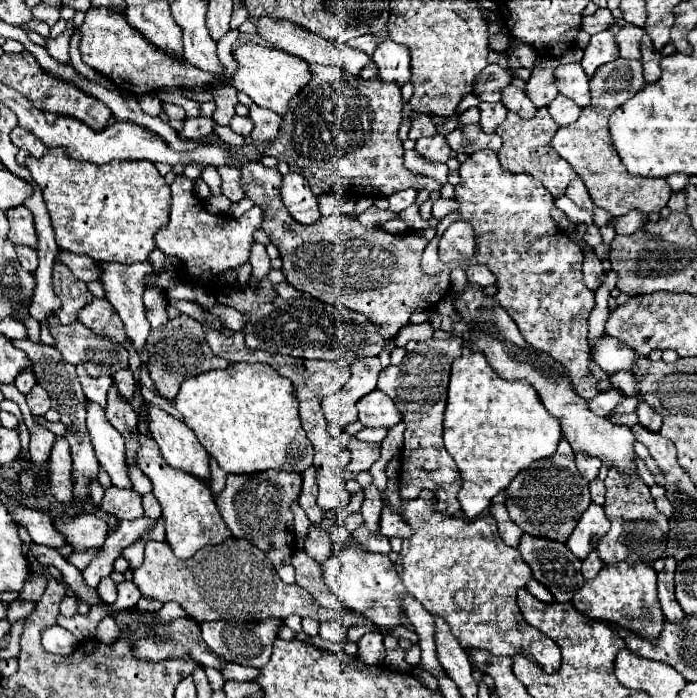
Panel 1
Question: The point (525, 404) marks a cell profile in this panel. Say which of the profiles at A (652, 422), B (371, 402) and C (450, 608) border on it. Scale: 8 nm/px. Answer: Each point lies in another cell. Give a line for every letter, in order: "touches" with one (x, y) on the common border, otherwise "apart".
A: apart
B: apart
C: touches (475, 518)

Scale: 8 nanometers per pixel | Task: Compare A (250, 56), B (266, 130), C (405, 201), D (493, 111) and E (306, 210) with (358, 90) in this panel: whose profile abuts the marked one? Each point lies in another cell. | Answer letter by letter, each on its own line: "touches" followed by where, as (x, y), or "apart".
A: touches (297, 93)
B: touches (275, 137)
C: touches (402, 190)
D: apart
E: touches (309, 185)

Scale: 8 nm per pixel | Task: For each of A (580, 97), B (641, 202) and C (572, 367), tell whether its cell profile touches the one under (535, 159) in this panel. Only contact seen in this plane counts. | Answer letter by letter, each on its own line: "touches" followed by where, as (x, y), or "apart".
A: apart
B: touches (562, 156)
C: touches (527, 174)

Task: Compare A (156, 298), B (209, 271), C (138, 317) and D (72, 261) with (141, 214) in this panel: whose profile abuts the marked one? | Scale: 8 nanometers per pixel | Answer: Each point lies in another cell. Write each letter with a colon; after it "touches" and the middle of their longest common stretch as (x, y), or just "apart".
A: apart
B: touches (168, 217)
C: touches (124, 263)
D: touches (82, 254)

